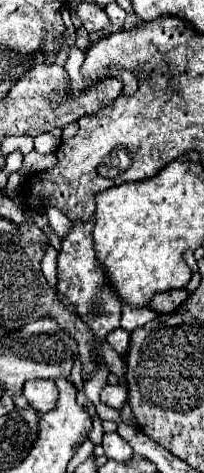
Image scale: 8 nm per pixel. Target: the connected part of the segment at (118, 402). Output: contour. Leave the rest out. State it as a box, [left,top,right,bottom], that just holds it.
[101,384,127,410]

